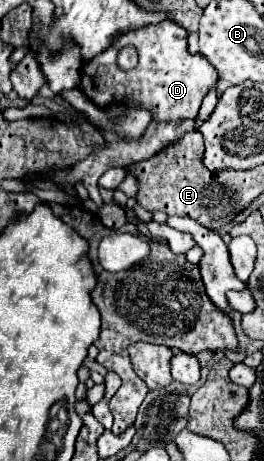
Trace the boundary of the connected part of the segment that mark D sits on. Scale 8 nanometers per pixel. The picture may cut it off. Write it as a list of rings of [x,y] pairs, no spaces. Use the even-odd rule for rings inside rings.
[[[164,20],[158,24],[146,24],[134,32],[118,34],[118,40],[114,40],[106,52],[100,52],[94,60],[86,60],[86,64],[82,64],[78,88],[98,108],[108,108],[130,100],[136,102],[138,108],[152,112],[156,122],[180,122],[198,116],[204,96],[210,88],[216,88],[218,78],[218,70],[200,52],[188,52],[186,30],[174,20]],[[128,44],[136,46],[140,60],[136,68],[124,72],[116,64],[116,54]]]

